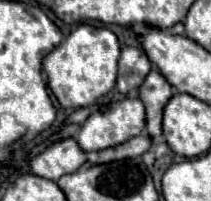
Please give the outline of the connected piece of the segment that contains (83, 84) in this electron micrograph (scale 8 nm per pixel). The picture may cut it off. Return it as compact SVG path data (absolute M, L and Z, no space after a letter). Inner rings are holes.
M80 24L68 38L58 44L52 52L48 52L42 60L42 68L46 72L46 80L54 96L64 108L82 108L100 100L106 92L110 92L116 84L116 68L118 68L120 44L114 32L102 26Z

